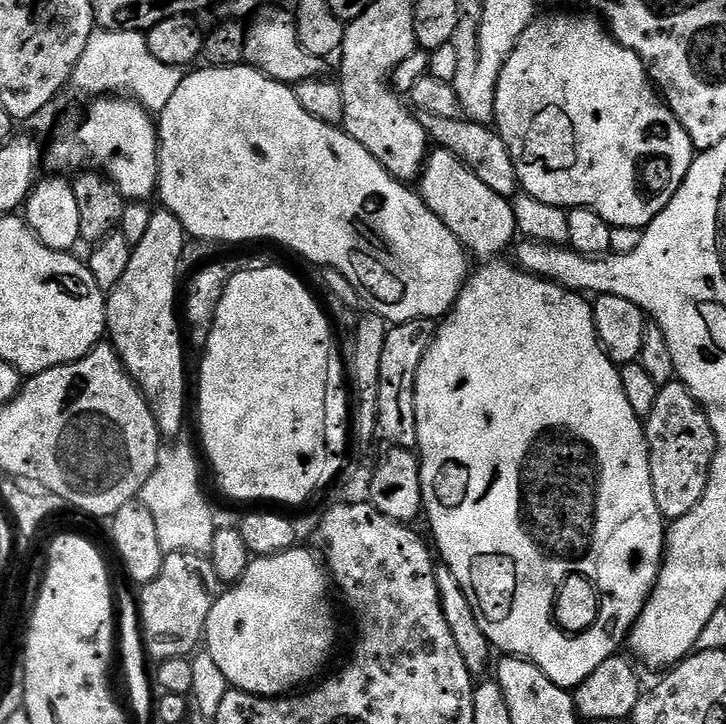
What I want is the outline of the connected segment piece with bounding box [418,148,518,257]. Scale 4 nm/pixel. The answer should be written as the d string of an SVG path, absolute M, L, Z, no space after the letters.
M444 148L429 151L418 180L418 191L427 202L428 209L442 218L445 226L460 238L473 257L496 256L507 250L508 243L510 248L517 239L516 219L509 197L494 194L478 174L471 172Z

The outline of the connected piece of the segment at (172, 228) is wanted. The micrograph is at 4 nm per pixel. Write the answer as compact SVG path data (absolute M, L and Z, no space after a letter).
M167 210L153 211L142 242L133 247L126 274L122 274L118 286L107 293L104 305L107 339L119 354L124 369L140 387L164 438L179 437L176 435L184 428L184 399L188 396L188 380L184 377L185 341L178 319L178 292L176 296L176 280L181 279L178 258L185 243L182 222Z

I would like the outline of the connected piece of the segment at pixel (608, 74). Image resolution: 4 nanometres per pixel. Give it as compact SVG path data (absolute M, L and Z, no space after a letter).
M560 12L557 16L544 16L533 19L532 24L522 34L522 38L518 38L515 50L510 54L510 58L506 62L506 66L502 66L502 74L498 78L498 86L496 87L496 118L494 127L499 132L502 142L506 142L506 146L510 150L510 158L514 158L514 166L516 173L520 179L520 188L529 196L533 196L538 202L546 202L555 208L570 209L570 208L589 208L598 214L602 214L602 218L606 218L606 222L612 225L613 228L639 228L641 230L647 228L648 223L655 218L661 210L670 202L670 198L674 198L674 194L682 186L682 182L686 178L686 174L690 170L694 159L694 149L690 140L690 134L686 132L682 126L682 122L678 122L676 115L671 112L668 105L664 103L664 97L658 91L652 79L648 76L648 70L644 66L644 59L638 54L634 54L634 50L630 50L626 46L622 46L613 38L612 33L608 31L605 21L597 18L595 15L587 14L583 16L580 12Z

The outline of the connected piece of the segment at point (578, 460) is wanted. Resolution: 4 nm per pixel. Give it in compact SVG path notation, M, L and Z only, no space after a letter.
M492 260L489 264L482 265L477 272L475 269L469 275L468 281L464 283L464 288L460 292L460 297L456 299L455 306L452 307L447 316L439 321L436 336L432 339L432 344L422 358L422 366L418 366L416 371L416 417L418 418L416 443L420 457L424 512L426 520L428 516L429 526L432 527L432 536L436 539L435 551L442 563L450 570L454 570L454 578L458 578L458 582L462 582L462 590L466 590L466 598L470 598L470 606L474 606L474 614L478 614L478 626L482 626L482 634L486 634L493 649L510 656L520 656L524 660L529 660L531 664L537 664L542 670L542 674L546 674L546 678L550 678L551 682L567 690L575 690L579 684L586 682L586 678L590 678L590 674L594 674L594 670L598 670L598 666L602 666L602 662L606 662L606 658L615 656L621 651L622 645L627 641L633 626L636 625L637 618L642 614L642 610L650 598L652 587L656 584L660 566L664 562L666 543L666 521L658 510L658 502L654 502L654 486L650 478L650 458L648 457L648 438L645 425L638 418L638 414L634 414L630 401L627 400L626 394L622 390L620 368L613 364L612 359L605 354L604 347L600 344L594 326L592 304L584 300L587 299L581 293L574 292L571 288L561 287L552 280L543 280L541 276L534 276L515 263L509 262L507 264L504 260Z

